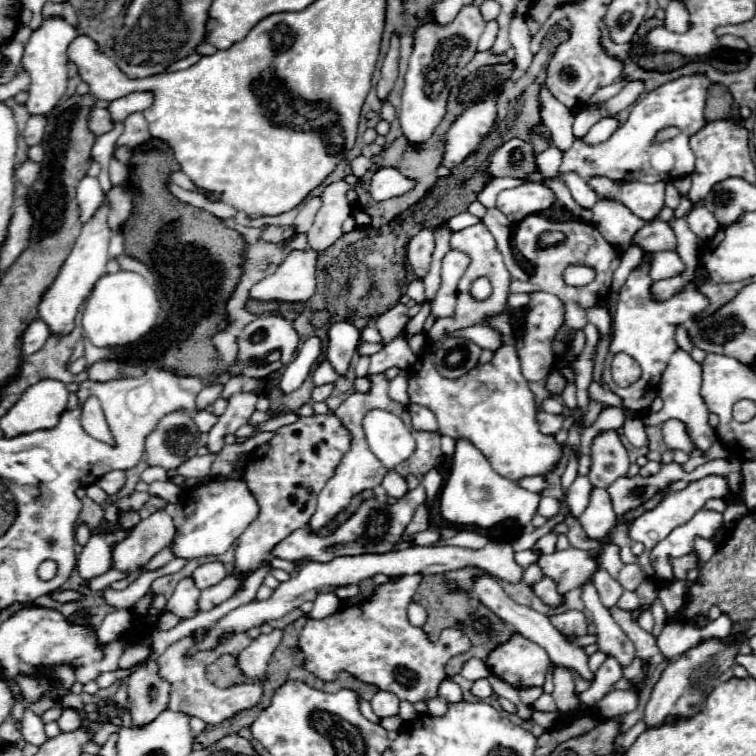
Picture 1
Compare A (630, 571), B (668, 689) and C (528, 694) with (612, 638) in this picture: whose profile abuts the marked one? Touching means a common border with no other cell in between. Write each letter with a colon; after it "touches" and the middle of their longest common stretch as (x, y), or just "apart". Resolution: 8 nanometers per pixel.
A: apart
B: apart
C: apart

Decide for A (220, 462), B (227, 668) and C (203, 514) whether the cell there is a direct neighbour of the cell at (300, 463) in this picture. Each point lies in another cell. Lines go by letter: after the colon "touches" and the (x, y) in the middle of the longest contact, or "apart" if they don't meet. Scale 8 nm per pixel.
A: touches (262, 444)
B: apart
C: touches (257, 506)

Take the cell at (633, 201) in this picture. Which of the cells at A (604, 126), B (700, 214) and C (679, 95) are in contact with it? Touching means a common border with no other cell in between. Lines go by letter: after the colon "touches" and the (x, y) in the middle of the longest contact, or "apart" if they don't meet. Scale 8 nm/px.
A: apart
B: apart
C: touches (644, 181)

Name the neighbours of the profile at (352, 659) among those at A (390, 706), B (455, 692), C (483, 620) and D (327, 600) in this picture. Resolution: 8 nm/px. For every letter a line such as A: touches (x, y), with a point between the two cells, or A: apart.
A: touches (391, 692)
B: touches (440, 684)
C: touches (437, 639)
D: touches (326, 616)

